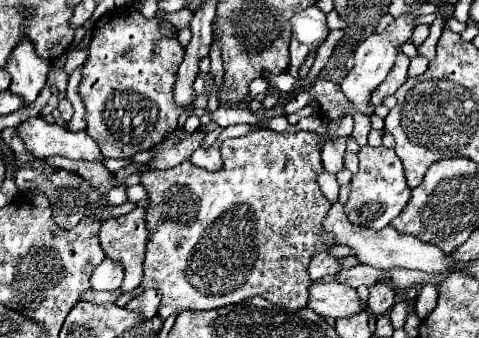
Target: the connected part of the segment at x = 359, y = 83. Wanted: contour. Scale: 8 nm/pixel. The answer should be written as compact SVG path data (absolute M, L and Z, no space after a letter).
M401 16L397 18L389 30L385 34L371 34L367 38L363 38L353 56L355 56L355 66L349 70L349 74L343 78L341 82L341 90L345 94L345 98L353 104L355 112L359 114L365 114L365 116L371 116L373 114L373 108L371 108L371 94L373 90L385 80L385 76L389 74L389 70L393 68L395 64L395 50L397 46L401 46L405 40L409 40L413 34L413 16Z

